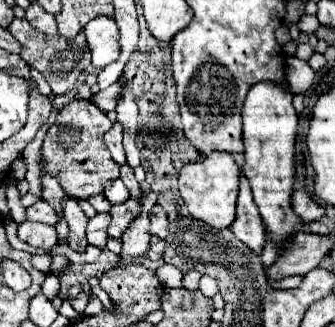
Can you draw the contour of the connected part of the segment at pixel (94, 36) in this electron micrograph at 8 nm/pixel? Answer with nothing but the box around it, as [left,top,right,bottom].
[84,16,118,68]

